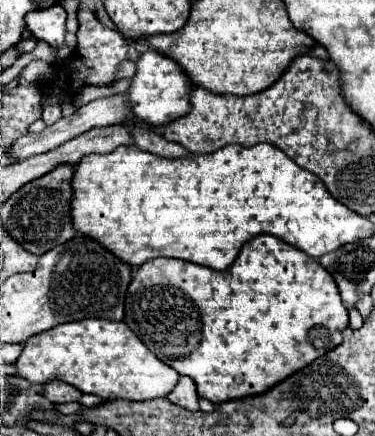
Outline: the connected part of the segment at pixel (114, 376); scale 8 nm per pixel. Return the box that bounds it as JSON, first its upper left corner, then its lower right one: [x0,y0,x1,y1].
[16,319,180,401]

